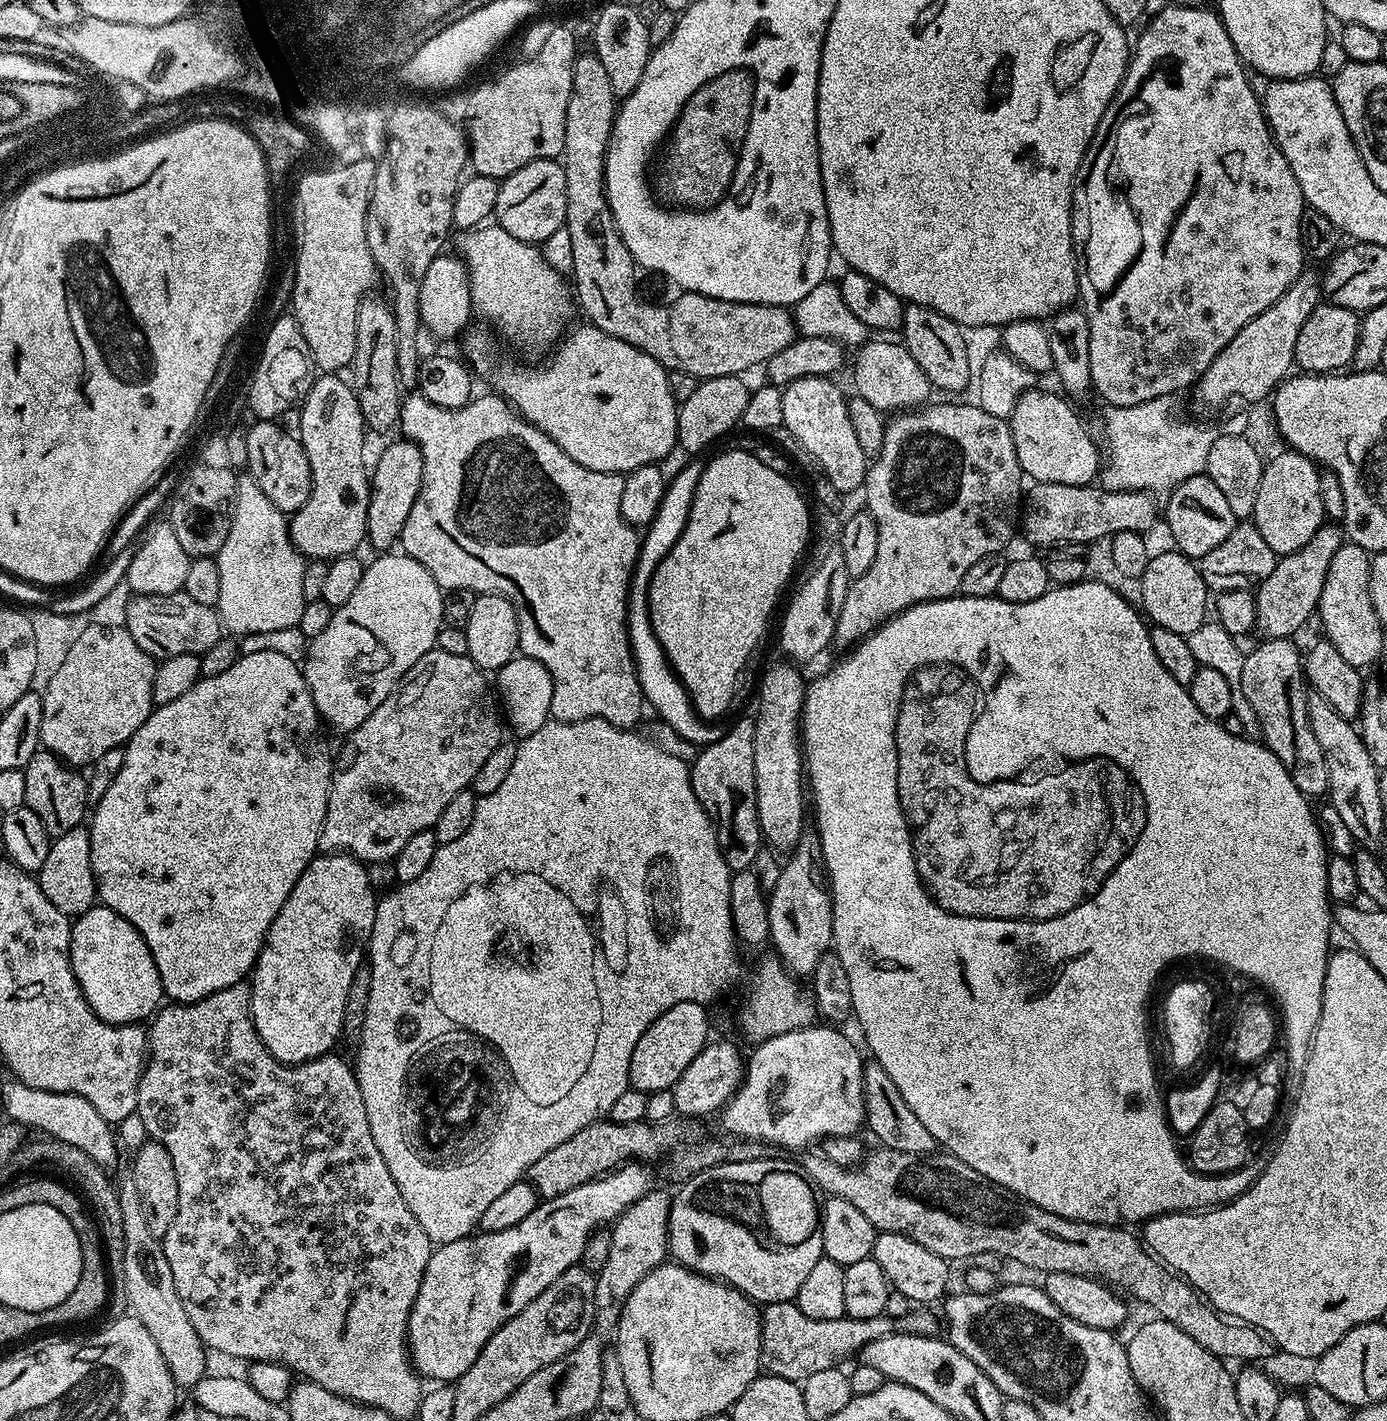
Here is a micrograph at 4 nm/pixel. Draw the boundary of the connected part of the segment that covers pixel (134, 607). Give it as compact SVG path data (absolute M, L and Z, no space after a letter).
M184 591L153 596L133 595L126 610L123 627L157 661L174 658L174 654L200 656L222 639L222 625L215 608L194 602Z

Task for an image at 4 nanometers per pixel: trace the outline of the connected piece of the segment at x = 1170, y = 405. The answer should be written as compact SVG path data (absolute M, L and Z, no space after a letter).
M1163 396L1150 402L1138 402L1138 406L1103 409L1104 436L1108 439L1108 456L1112 459L1112 465L1102 472L1104 490L1128 489L1147 492L1153 498L1167 498L1186 478L1199 476L1207 469L1217 429L1192 420L1179 420L1176 402L1176 396Z

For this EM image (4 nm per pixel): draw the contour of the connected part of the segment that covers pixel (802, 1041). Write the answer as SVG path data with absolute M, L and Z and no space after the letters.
M809 1026L778 1034L755 1045L752 1057L747 1057L740 1089L722 1109L724 1128L732 1138L739 1138L744 1142L759 1142L765 1146L777 1144L780 1148L804 1148L807 1144L816 1144L828 1136L856 1136L860 1132L859 1128L865 1127L862 1090L865 1057L860 1057L851 1038L843 1036L839 1027L816 1027Z

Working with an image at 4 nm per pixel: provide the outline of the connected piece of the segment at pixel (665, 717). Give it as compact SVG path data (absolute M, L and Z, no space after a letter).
M692 458L689 464L684 464L676 473L671 473L667 481L664 497L658 506L658 514L654 514L651 524L647 525L640 542L640 557L636 559L636 568L632 571L632 583L628 589L628 640L632 644L632 659L636 662L636 673L640 688L644 691L644 698L649 709L657 712L656 716L661 721L668 723L682 736L697 746L716 744L725 739L723 732L716 722L703 720L692 705L688 691L684 689L684 683L676 677L672 671L666 654L658 642L658 638L652 629L652 619L648 616L648 587L652 581L652 575L657 566L666 558L666 554L678 542L682 530L688 521L690 506L694 502L696 487L700 476L704 472L704 464L699 459Z

